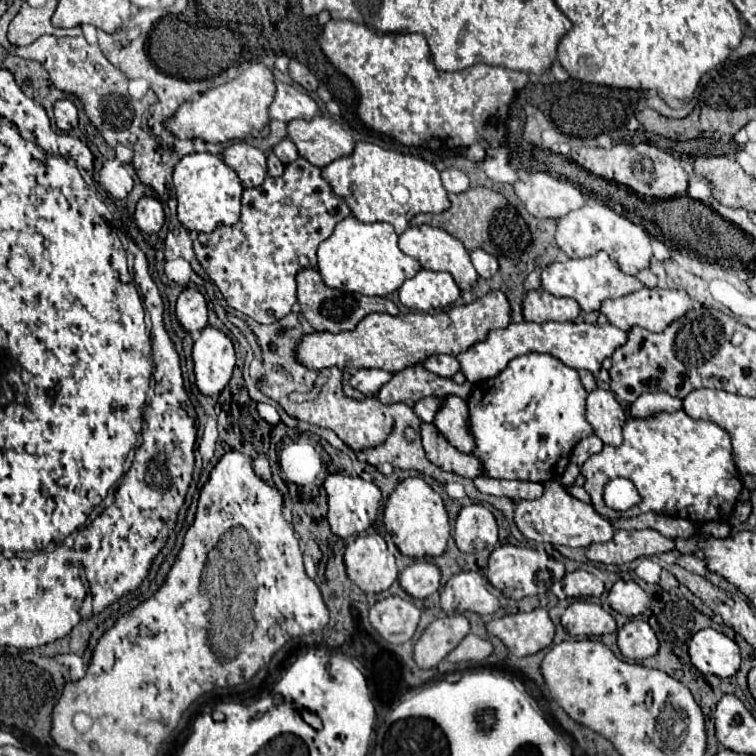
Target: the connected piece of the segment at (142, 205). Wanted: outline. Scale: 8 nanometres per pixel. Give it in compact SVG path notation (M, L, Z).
M141 197L137 201L137 209L133 217L135 217L137 227L145 233L157 233L165 221L163 207L155 197Z

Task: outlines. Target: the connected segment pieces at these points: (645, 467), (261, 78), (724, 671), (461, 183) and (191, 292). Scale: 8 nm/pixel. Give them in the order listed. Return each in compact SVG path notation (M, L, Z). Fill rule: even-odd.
M675 411L675 413L657 413L649 419L629 419L623 427L623 443L619 447L605 445L601 453L589 457L585 465L581 467L581 473L585 475L585 491L591 495L593 507L605 515L605 517L637 517L647 511L655 511L661 515L669 517L681 517L689 521L729 521L733 507L737 503L739 491L743 487L741 475L737 473L733 455L731 455L731 439L729 433L723 431L719 425L711 421L701 421L701 419L691 419L685 411ZM625 477L633 481L633 485L639 491L641 501L631 507L629 511L615 511L609 509L603 501L603 489L611 479Z
M263 63L249 65L239 77L217 85L197 99L185 101L175 115L165 119L163 127L179 139L203 139L205 143L225 143L225 141L243 141L251 137L269 135L269 105L275 95L275 81L269 67Z
M701 629L689 641L689 659L701 673L733 677L739 669L739 645L715 629Z
M455 167L445 169L445 171L441 173L441 179L443 179L443 187L445 187L449 193L463 193L463 191L469 189L469 177L467 177L463 171L455 169Z
M187 287L177 299L175 315L187 333L199 333L207 325L205 297L197 289Z

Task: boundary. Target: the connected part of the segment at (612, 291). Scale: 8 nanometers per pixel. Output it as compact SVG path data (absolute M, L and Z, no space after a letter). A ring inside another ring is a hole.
M599 251L591 257L583 257L583 259L567 259L563 263L555 261L551 265L547 265L541 271L541 285L545 291L549 291L555 297L571 297L579 303L579 307L583 311L599 311L601 301L603 299L611 299L611 297L623 297L629 295L633 291L639 291L643 285L637 277L623 273L607 253Z

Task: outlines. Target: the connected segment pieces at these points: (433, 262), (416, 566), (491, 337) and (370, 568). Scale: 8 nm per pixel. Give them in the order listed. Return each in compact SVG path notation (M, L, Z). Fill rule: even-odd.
M421 225L421 227L409 227L401 237L399 237L399 247L403 253L415 257L423 269L431 269L431 271L447 271L451 273L451 277L455 279L455 283L459 285L461 291L471 291L473 285L479 279L479 273L475 271L471 259L469 259L469 251L465 249L465 245L449 235L443 229L435 229L429 225Z
M419 559L399 575L399 585L413 599L425 599L439 589L439 579L439 569L433 563Z
M511 323L505 329L493 329L487 333L487 339L477 341L467 351L457 355L461 373L467 377L469 383L477 383L483 379L497 377L511 359L527 355L527 353L551 353L553 357L561 359L565 365L573 369L587 369L591 373L597 373L601 369L601 363L605 357L611 357L611 353L627 341L627 333L617 329L615 325L591 325L591 323Z
M379 533L353 539L345 549L345 567L347 577L363 593L387 591L399 575L395 557Z

